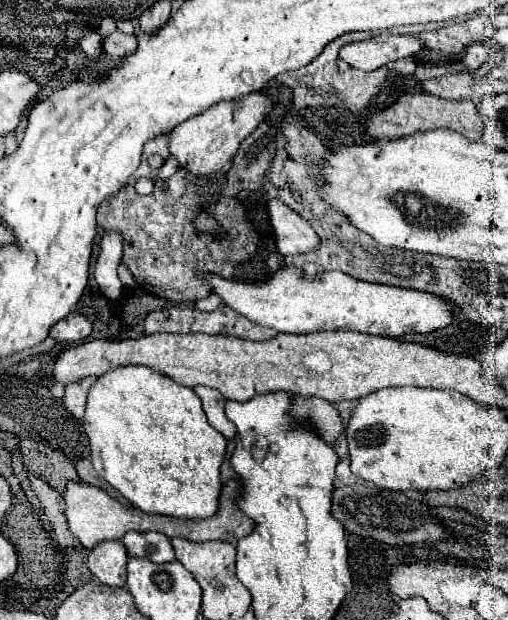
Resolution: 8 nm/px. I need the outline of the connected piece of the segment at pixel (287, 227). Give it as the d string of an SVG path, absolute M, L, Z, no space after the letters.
M269 200L267 212L275 232L277 248L283 256L307 254L319 248L321 238L317 236L317 232L297 212L281 204L281 200Z

